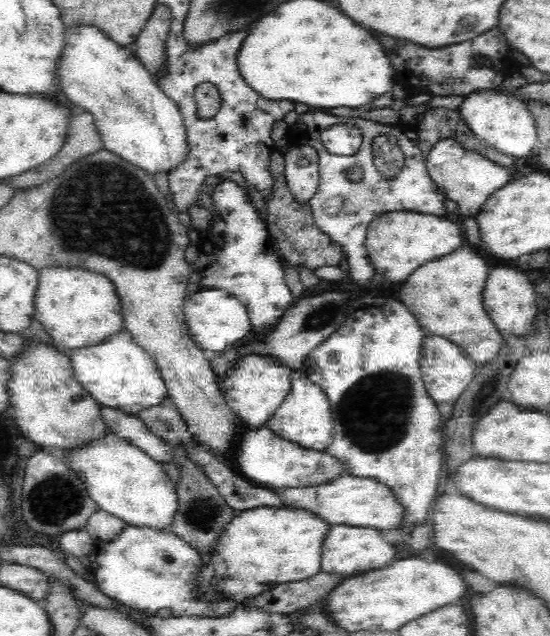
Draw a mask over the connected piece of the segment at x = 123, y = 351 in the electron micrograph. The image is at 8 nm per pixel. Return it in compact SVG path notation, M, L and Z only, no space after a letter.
M124 326L97 345L71 349L69 357L77 381L93 396L101 409L115 409L138 416L142 409L159 405L163 397L168 395L168 388L155 360L133 339L132 333Z

